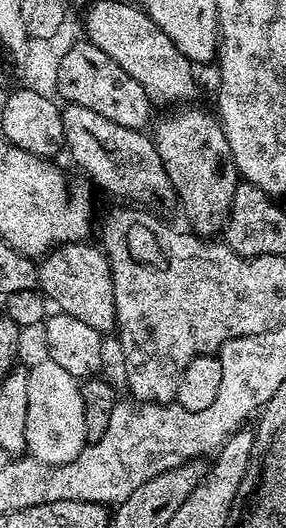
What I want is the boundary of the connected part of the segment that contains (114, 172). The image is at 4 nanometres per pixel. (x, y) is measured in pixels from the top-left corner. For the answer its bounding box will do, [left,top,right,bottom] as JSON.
[60,102,172,204]

